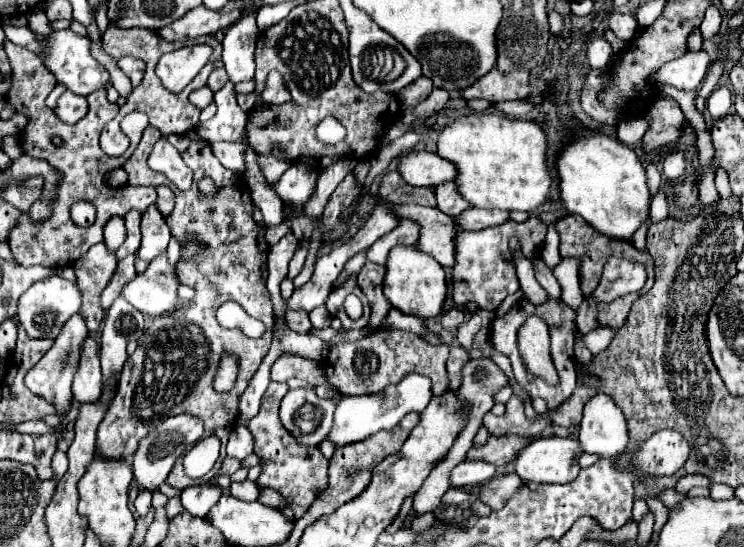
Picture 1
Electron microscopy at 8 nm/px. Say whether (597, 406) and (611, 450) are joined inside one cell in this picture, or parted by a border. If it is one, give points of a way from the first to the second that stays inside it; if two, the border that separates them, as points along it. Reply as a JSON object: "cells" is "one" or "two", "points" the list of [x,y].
{"cells":"one","points":[[607,428]]}

